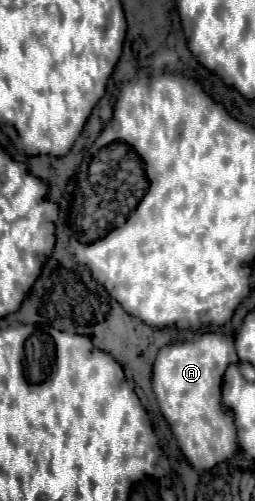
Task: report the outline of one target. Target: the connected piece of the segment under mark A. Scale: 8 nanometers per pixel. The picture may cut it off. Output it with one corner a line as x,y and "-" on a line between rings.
204,334
196,342
180,342
164,346
154,362
152,390
162,416
166,418
172,434
178,442
182,456
196,468
212,470
218,462
232,458
238,444
234,432
234,420
230,412
222,412
220,406
220,384
230,362
234,362
236,350
228,336

